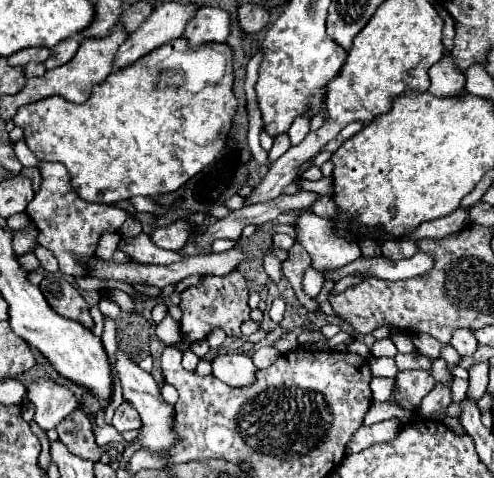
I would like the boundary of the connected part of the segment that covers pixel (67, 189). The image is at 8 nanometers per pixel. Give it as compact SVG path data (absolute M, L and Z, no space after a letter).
M42 161L40 173L42 173L42 187L26 209L40 231L38 241L42 247L54 253L62 273L70 277L86 277L88 275L86 263L92 259L100 235L106 231L116 233L128 219L128 213L116 205L98 205L80 199L74 187L70 185L70 175L66 167L62 167L60 163Z

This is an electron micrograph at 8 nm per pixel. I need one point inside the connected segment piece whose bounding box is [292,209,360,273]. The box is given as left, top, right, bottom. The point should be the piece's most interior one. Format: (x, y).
(328, 252)

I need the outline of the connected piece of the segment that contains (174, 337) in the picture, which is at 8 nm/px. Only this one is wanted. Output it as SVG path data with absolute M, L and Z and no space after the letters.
M168 312L166 317L156 326L155 329L158 338L167 345L173 345L181 338L179 323L176 323Z

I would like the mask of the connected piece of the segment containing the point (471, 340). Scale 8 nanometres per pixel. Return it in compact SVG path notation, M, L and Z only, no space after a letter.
M460 327L452 333L452 341L450 345L460 353L460 357L466 357L466 355L472 355L478 347L476 343L476 337L474 337L474 331L468 329L468 327Z

